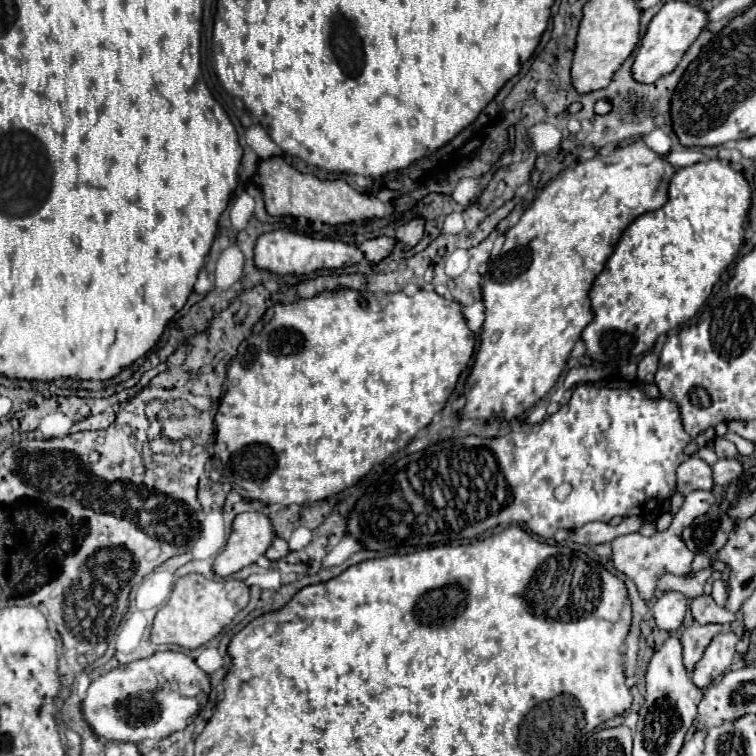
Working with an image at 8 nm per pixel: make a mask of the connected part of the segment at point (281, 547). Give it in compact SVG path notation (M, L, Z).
M275 538L273 544L269 546L269 550L265 552L265 556L267 556L269 560L273 560L273 562L281 560L281 558L287 556L287 554L289 554L289 544L287 544L283 538Z

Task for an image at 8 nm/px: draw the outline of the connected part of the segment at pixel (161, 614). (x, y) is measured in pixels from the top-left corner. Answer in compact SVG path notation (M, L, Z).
M187 574L177 580L169 602L157 612L151 630L153 644L175 644L181 648L201 648L213 640L249 604L249 586L241 580L211 580L201 574Z

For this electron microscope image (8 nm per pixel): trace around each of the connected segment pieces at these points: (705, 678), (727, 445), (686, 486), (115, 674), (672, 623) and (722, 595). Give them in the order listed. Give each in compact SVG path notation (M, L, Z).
M733 632L717 634L713 638L713 644L709 644L697 668L691 672L691 680L695 682L695 686L707 688L711 682L715 682L719 676L723 676L731 668L737 642L739 638Z
M717 438L715 440L715 454L723 460L723 458L735 458L739 452L737 452L735 444L731 444L731 442L723 440L723 438Z
M689 456L677 470L677 492L689 494L691 490L713 490L713 468L697 458Z
M157 652L151 658L143 658L143 660L113 668L111 672L93 680L87 690L83 714L89 722L89 726L95 730L95 734L105 740L133 742L133 744L139 744L145 740L157 742L157 740L189 726L195 720L195 716L199 714L199 710L207 704L209 692L211 692L209 674L205 674L195 664L195 660L191 660L183 652Z
M665 592L653 606L655 622L661 630L675 632L687 612L687 598L681 592Z
M715 580L713 582L713 594L711 596L715 598L715 602L719 606L725 606L725 602L727 602L727 584L723 580Z

